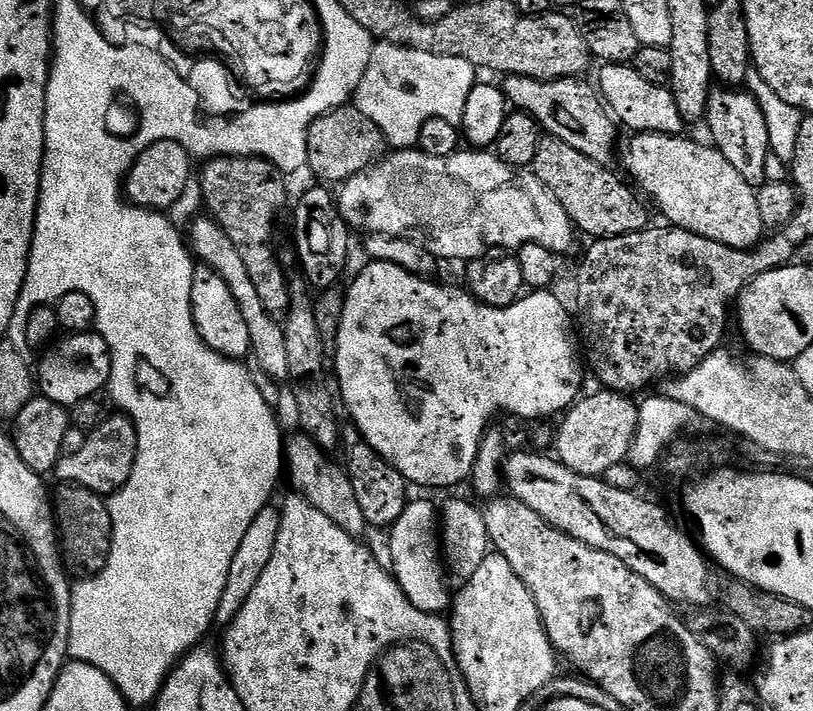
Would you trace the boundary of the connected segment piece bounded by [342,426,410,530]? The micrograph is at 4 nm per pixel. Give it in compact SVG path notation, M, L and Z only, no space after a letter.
M354 426L343 429L343 448L342 464L354 486L354 494L362 506L362 514L366 518L366 522L373 529L375 527L384 528L384 530L391 529L392 525L398 522L398 518L402 518L402 514L410 502L408 481L397 468L390 466L390 462L386 462L386 458L382 458L382 454L378 454L378 450L374 450L374 446L370 446L364 441L363 434Z

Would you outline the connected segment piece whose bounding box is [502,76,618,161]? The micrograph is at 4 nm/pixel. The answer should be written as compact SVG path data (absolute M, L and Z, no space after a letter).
M505 76L502 87L509 105L535 118L547 135L557 136L562 142L574 146L574 150L586 154L586 158L603 161L616 144L618 124L599 91L586 81L584 78L535 80L525 76Z

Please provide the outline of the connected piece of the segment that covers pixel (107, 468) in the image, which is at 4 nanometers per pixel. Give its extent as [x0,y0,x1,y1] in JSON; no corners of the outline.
[54,414,138,497]

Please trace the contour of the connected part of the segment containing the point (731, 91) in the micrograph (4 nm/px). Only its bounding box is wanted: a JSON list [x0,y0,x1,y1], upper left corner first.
[706,86,770,186]

